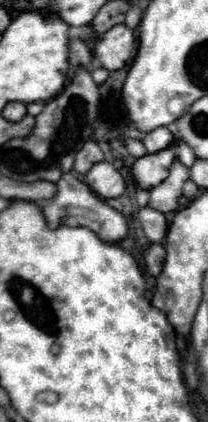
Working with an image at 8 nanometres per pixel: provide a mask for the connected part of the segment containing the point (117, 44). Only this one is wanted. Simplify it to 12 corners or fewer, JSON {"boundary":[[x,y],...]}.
{"boundary":[[117,24],[93,46],[103,68],[119,70],[133,58],[135,32]]}

